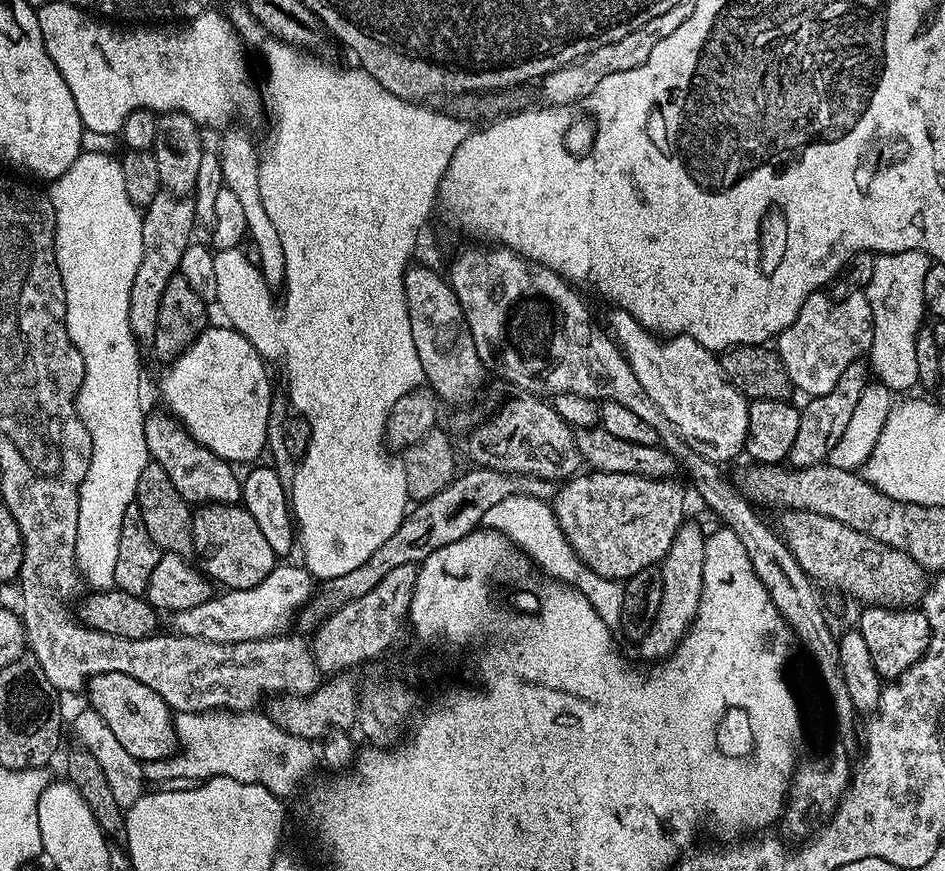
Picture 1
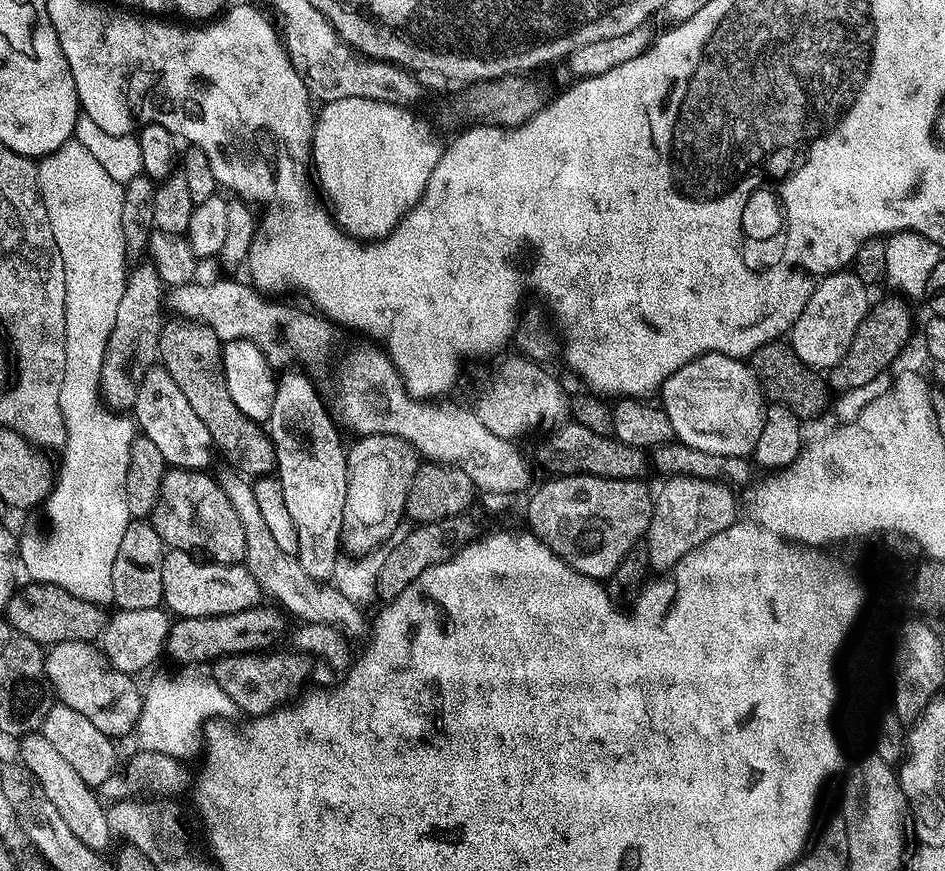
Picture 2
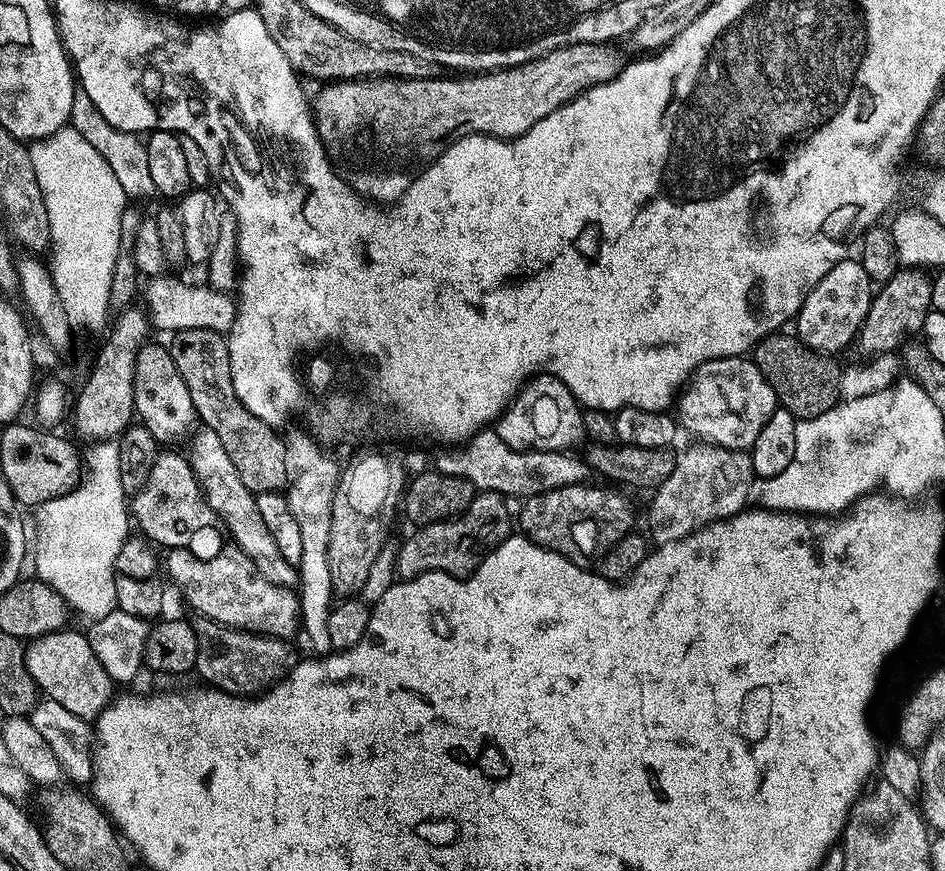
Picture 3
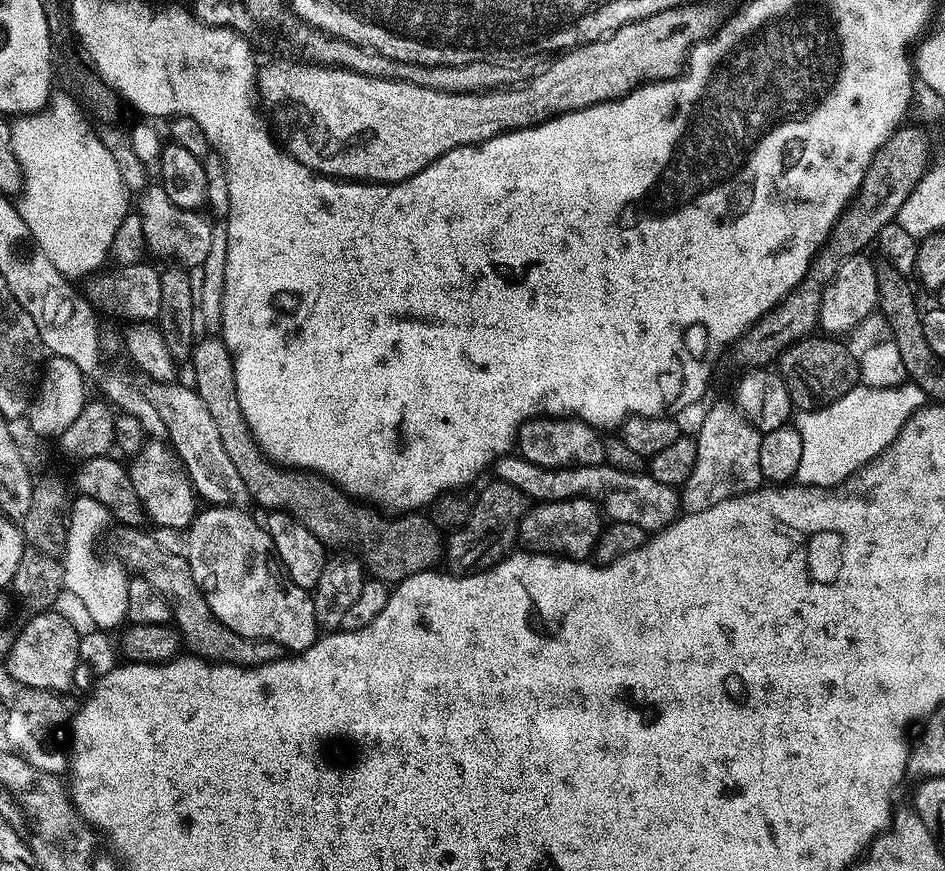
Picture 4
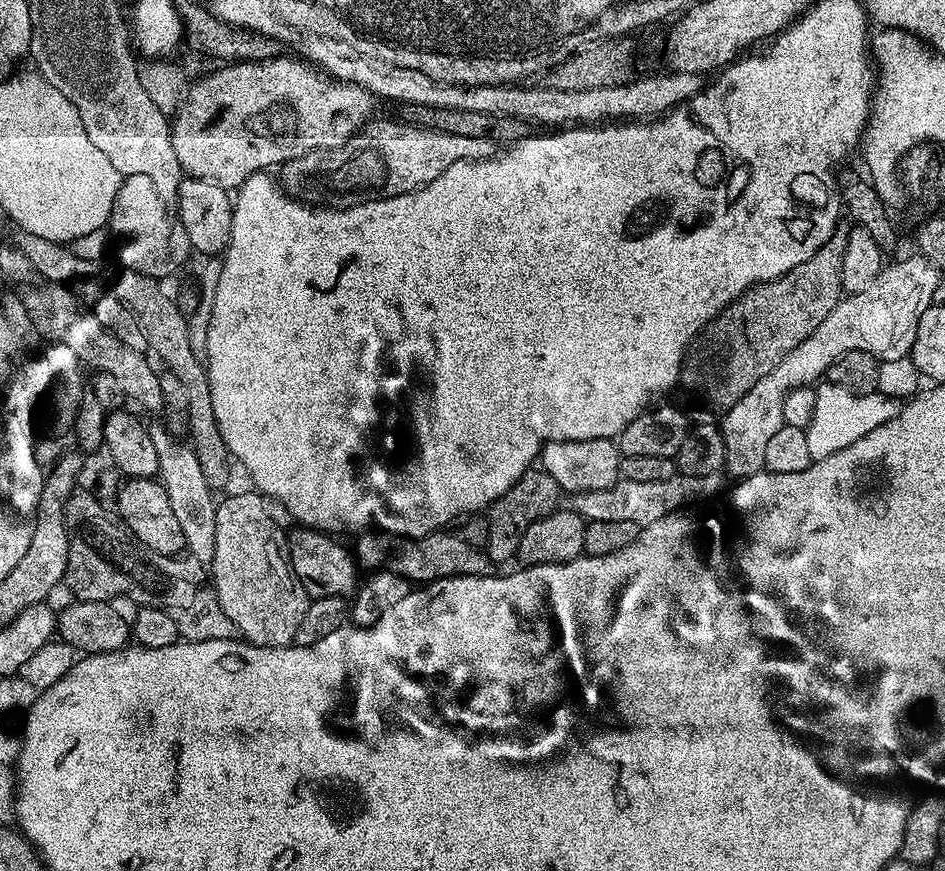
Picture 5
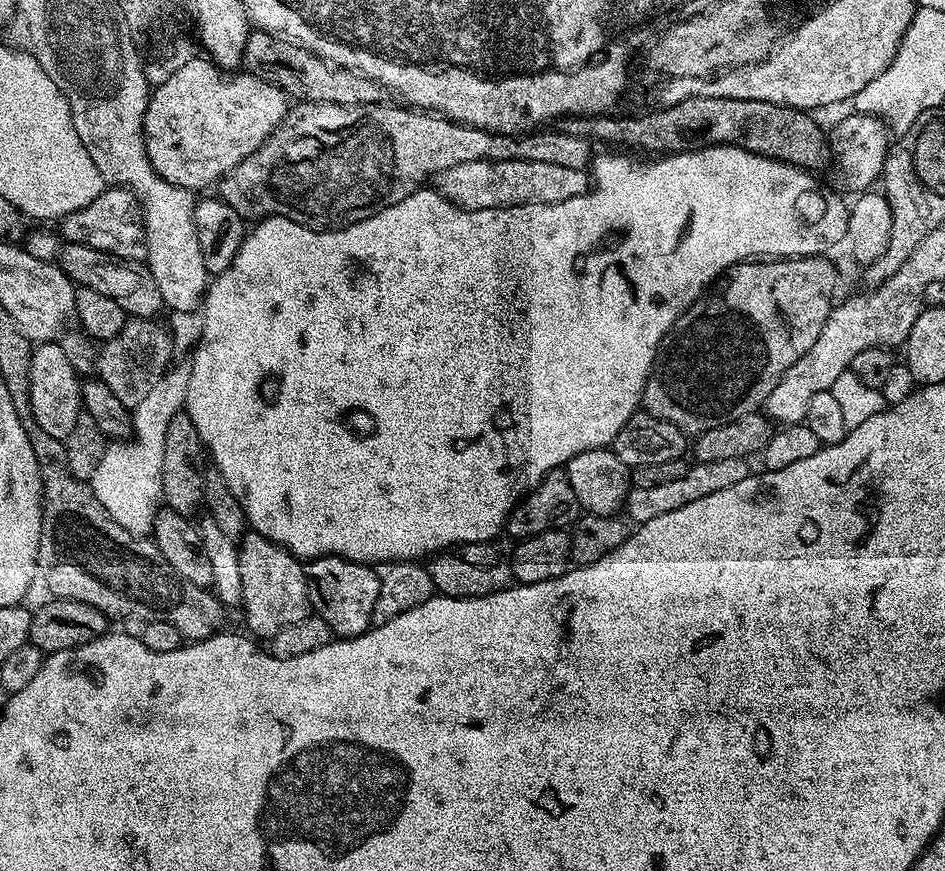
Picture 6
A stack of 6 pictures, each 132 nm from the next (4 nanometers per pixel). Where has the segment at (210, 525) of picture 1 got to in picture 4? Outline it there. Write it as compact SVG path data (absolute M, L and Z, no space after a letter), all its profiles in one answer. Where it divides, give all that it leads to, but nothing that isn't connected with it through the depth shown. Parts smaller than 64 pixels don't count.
M145 439L144 445L127 461L126 467L130 486L134 486L134 494L138 494L147 519L164 528L187 529L198 511L198 500L192 481L174 459L169 445L163 440Z

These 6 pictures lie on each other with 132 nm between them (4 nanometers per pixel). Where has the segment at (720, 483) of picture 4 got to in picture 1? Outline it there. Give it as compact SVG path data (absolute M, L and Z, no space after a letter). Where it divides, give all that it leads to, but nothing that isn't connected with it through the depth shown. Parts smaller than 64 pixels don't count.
M685 522L680 525L678 534L664 555L660 573L662 574L662 606L658 608L652 629L639 641L638 648L648 660L663 662L676 651L680 639L692 625L696 617L698 602L702 594L702 566L704 565L704 541L706 532L696 524Z

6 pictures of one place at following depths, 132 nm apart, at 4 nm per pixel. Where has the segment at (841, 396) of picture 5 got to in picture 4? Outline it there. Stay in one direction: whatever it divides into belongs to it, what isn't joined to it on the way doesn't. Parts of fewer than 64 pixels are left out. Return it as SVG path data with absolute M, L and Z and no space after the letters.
M907 382L896 388L880 389L857 386L842 398L823 408L804 410L795 417L794 427L802 434L802 463L794 480L815 488L834 488L872 459L902 430L906 421L924 407L926 397L916 384Z

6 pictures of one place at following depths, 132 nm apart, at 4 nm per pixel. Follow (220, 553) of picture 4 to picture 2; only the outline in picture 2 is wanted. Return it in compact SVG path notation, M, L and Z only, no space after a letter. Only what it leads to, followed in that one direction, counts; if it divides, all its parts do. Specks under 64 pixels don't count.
M177 548L165 551L164 561L162 562L162 594L164 595L163 607L167 609L173 617L183 618L185 616L221 616L222 614L234 614L238 610L246 610L247 608L254 608L257 604L261 603L262 593L260 590L260 584L248 573L247 567L244 567L241 563L239 564L217 564L215 562L207 562L203 564L203 559L197 558L191 552L183 552Z

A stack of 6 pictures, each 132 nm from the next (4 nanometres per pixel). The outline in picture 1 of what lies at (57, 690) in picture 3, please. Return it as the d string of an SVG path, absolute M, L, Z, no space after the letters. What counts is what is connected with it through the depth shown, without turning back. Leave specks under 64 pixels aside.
M106 670L88 681L86 685L87 692L87 703L104 719L106 726L110 726L110 731L114 733L114 738L118 738L118 742L122 742L122 746L126 746L126 751L134 759L141 762L164 760L177 751L176 726L172 709L169 708L163 698L158 694L154 694L154 690L150 690L150 686L142 686L142 682L138 682L138 678L130 678L130 674Z

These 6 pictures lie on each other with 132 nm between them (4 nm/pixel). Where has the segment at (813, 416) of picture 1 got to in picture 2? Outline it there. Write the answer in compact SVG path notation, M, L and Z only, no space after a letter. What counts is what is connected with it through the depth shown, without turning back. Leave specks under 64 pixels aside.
M890 302L873 303L868 317L861 322L854 334L854 342L850 342L850 350L846 350L844 357L827 373L827 387L833 393L841 394L873 381L883 372L888 372L907 344L909 332L910 320L902 305Z

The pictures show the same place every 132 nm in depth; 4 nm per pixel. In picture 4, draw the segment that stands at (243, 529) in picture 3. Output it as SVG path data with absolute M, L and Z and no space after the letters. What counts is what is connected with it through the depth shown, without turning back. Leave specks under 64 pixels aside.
M154 380L143 385L146 399L153 404L154 410L158 410L162 422L166 422L167 443L201 501L208 500L204 502L212 506L239 505L240 499L243 501L246 496L242 477L222 447L218 426L214 426L214 418L210 418L210 410L206 410L206 402L202 402L195 387L188 385L187 388L180 383Z

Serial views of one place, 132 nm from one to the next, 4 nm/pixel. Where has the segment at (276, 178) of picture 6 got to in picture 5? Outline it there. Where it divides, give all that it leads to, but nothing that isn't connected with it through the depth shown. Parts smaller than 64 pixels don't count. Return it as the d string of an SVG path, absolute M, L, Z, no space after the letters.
M373 119L364 125L342 146L331 150L311 152L297 160L279 165L278 183L288 195L305 204L322 208L353 208L371 200L394 198L398 194L406 194L434 182L438 174L450 170L454 162L470 162L471 160L491 160L497 155L498 145L490 138L465 138L463 134L446 134L435 132L432 128L418 128L415 124L405 124L399 119Z

